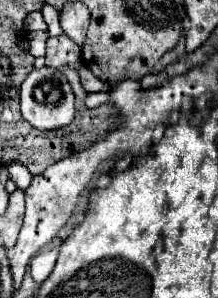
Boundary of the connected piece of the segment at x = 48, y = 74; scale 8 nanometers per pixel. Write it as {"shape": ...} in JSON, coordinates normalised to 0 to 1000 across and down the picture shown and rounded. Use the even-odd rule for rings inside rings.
{"shape":[[[239,221],[156,228],[92,289],[101,389],[174,436],[257,436],[257,430],[312,423],[339,403],[339,376],[349,376],[339,342],[349,342],[339,309],[303,275],[303,255],[284,248],[284,235]]]}

